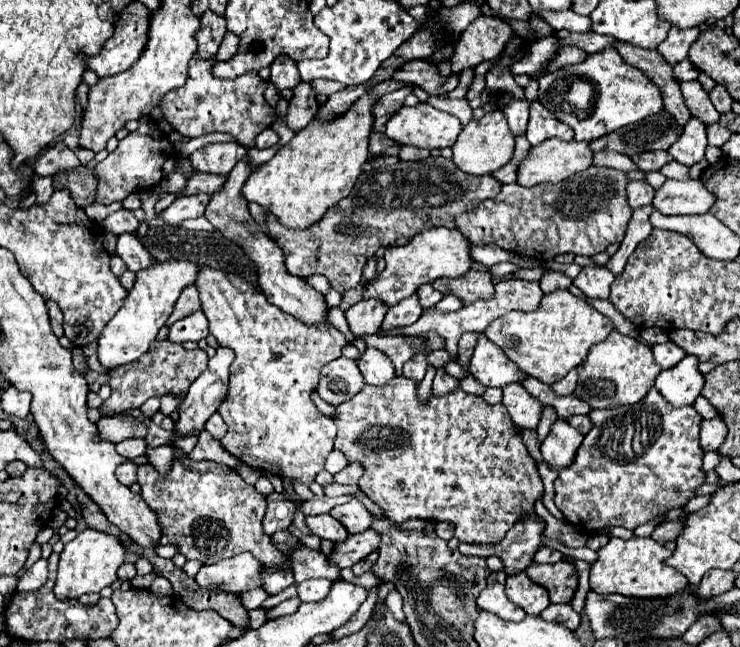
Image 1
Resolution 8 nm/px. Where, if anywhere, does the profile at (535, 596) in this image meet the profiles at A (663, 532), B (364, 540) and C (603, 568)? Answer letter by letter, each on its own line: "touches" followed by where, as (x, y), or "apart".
A: apart
B: apart
C: apart

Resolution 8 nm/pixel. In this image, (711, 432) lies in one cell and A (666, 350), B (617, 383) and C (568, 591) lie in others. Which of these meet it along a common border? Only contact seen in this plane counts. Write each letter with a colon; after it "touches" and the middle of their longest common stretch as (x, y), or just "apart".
A: apart
B: apart
C: apart

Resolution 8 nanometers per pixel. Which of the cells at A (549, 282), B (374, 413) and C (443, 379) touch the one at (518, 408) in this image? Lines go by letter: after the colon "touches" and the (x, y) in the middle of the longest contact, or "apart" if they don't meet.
A: apart
B: touches (510, 416)
C: apart

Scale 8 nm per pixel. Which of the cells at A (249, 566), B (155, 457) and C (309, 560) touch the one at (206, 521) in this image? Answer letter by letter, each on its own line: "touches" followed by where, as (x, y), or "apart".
A: touches (239, 554)
B: touches (161, 474)
C: touches (292, 573)

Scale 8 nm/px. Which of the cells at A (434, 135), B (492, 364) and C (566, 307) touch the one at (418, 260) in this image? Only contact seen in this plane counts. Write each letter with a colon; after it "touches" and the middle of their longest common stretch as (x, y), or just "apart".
A: apart
B: apart
C: apart

